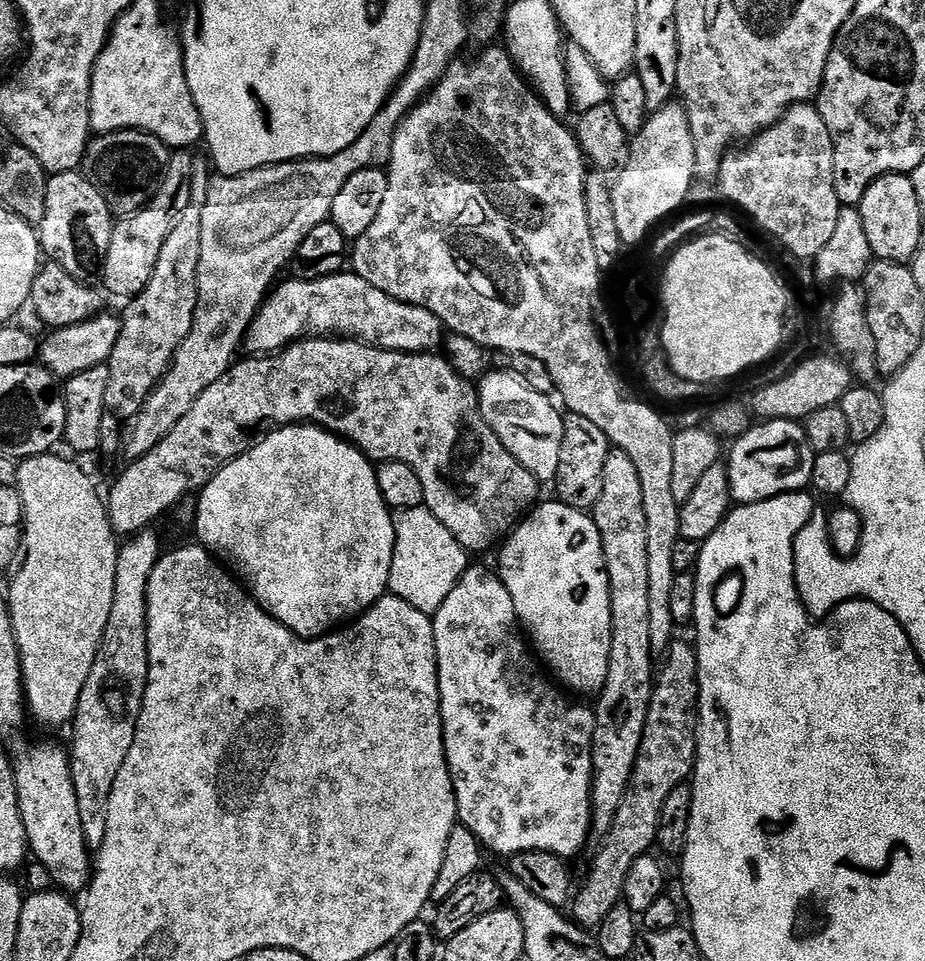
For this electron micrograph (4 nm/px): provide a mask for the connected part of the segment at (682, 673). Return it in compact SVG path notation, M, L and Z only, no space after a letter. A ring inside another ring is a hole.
M679 640L667 649L664 669L661 672L659 669L654 680L650 714L646 718L638 762L632 771L631 789L616 811L612 829L603 837L604 845L588 872L584 889L575 893L570 904L571 919L588 930L599 929L600 923L614 910L614 906L624 900L630 868L638 862L638 858L649 855L657 843L666 798L670 798L679 784L689 783L696 771L696 745L701 725L700 663L696 660L695 647L689 641L687 644Z

